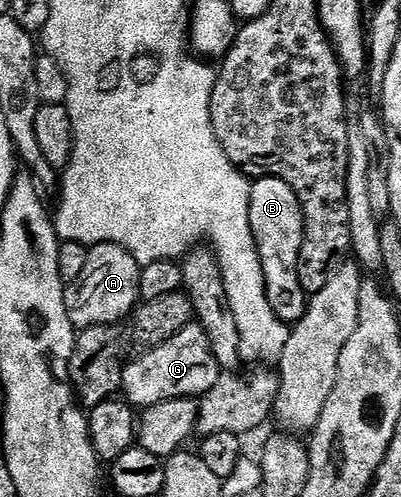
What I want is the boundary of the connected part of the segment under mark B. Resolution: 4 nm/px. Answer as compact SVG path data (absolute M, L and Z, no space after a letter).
M259 177L250 190L250 230L262 262L266 298L270 306L277 310L307 308L310 296L302 290L302 282L298 278L298 254L304 237L304 219L298 194L294 194L294 190L278 178Z

